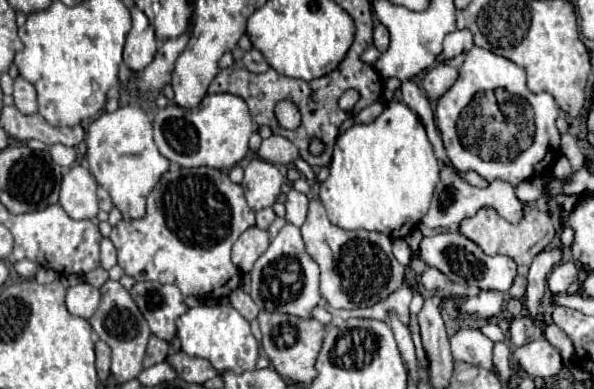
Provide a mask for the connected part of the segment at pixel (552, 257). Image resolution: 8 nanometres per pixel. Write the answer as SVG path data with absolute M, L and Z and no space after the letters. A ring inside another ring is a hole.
M549 247L545 251L541 251L535 259L533 259L533 265L529 269L529 283L527 283L527 293L525 293L525 299L527 299L527 309L531 315L535 315L537 311L537 305L545 293L545 287L547 287L547 275L551 273L551 269L563 259L563 247Z

